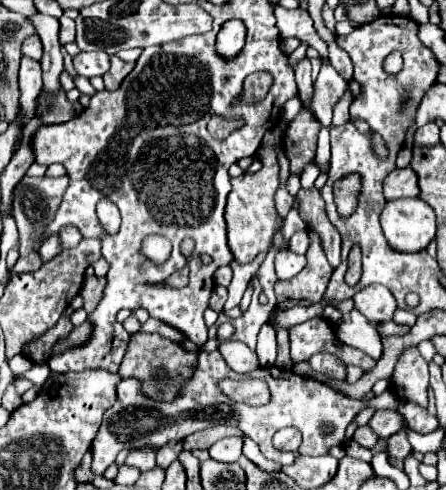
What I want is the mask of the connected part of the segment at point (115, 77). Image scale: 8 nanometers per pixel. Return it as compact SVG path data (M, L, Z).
M111 56L111 68L107 70L107 74L103 74L105 88L107 88L107 90L119 88L119 84L125 80L125 76L127 76L131 70L133 70L133 64L123 62L119 56Z

